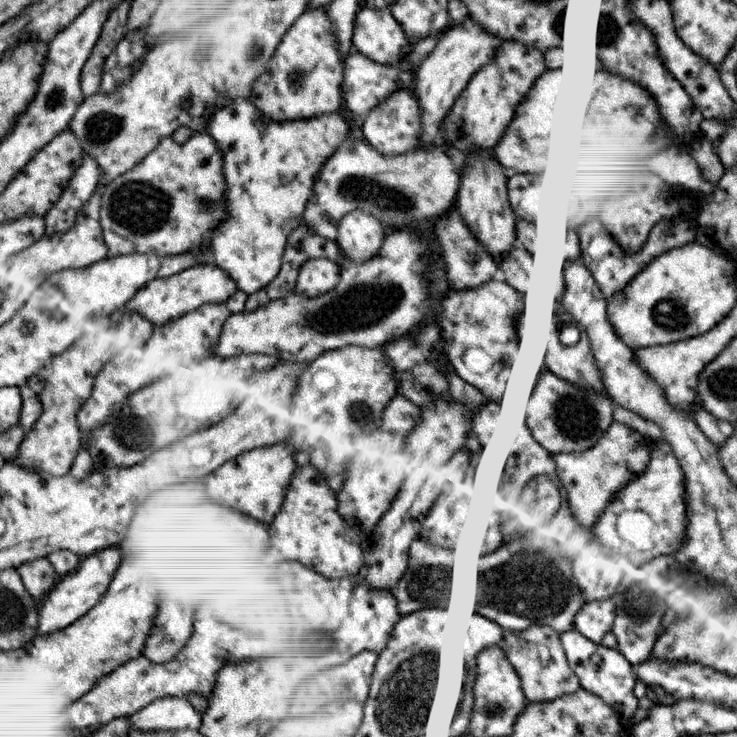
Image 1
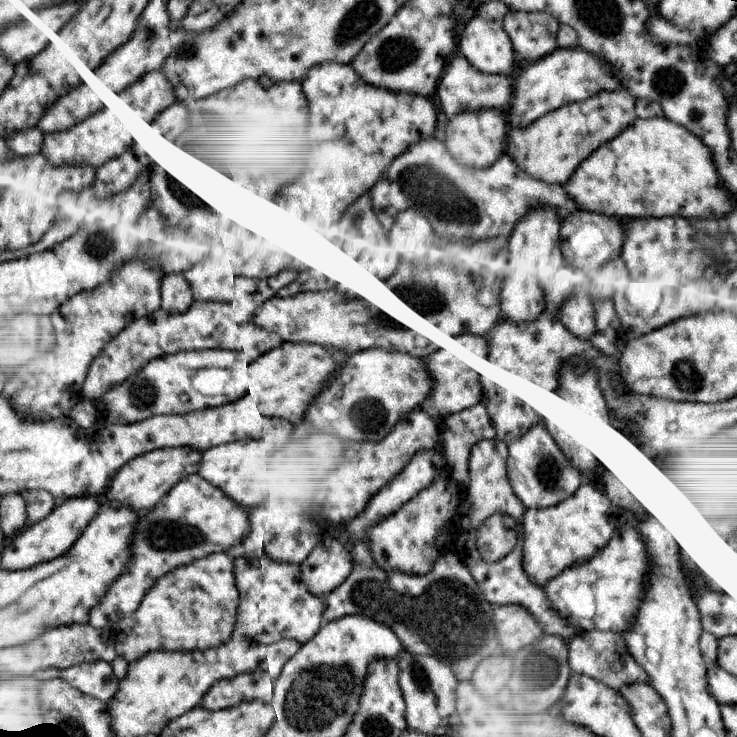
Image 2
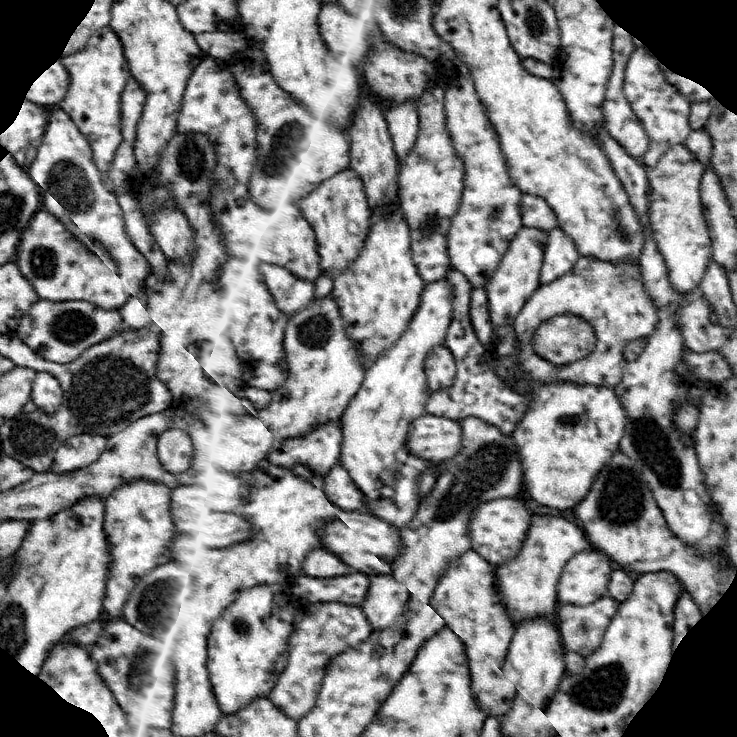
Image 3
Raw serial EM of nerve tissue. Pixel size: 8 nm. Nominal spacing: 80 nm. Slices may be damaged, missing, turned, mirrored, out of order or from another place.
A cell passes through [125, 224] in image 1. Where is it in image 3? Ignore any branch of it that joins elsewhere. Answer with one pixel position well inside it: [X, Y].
[609, 297]

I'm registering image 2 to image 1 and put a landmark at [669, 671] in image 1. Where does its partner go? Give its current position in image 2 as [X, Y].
[554, 736]

